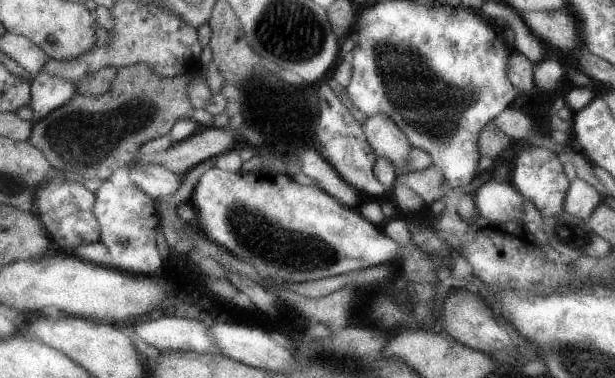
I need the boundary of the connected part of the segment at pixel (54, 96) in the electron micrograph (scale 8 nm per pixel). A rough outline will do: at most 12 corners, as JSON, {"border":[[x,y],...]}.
{"border":[[40,71],[31,84],[34,121],[64,106],[77,92],[69,80]]}

